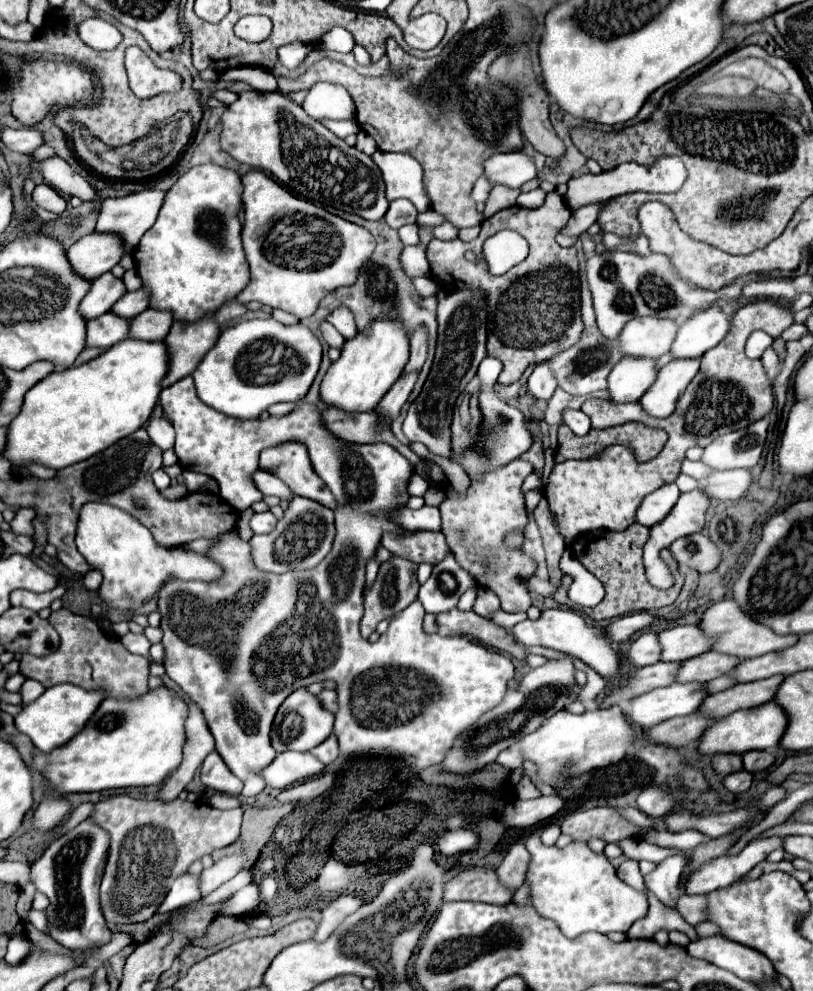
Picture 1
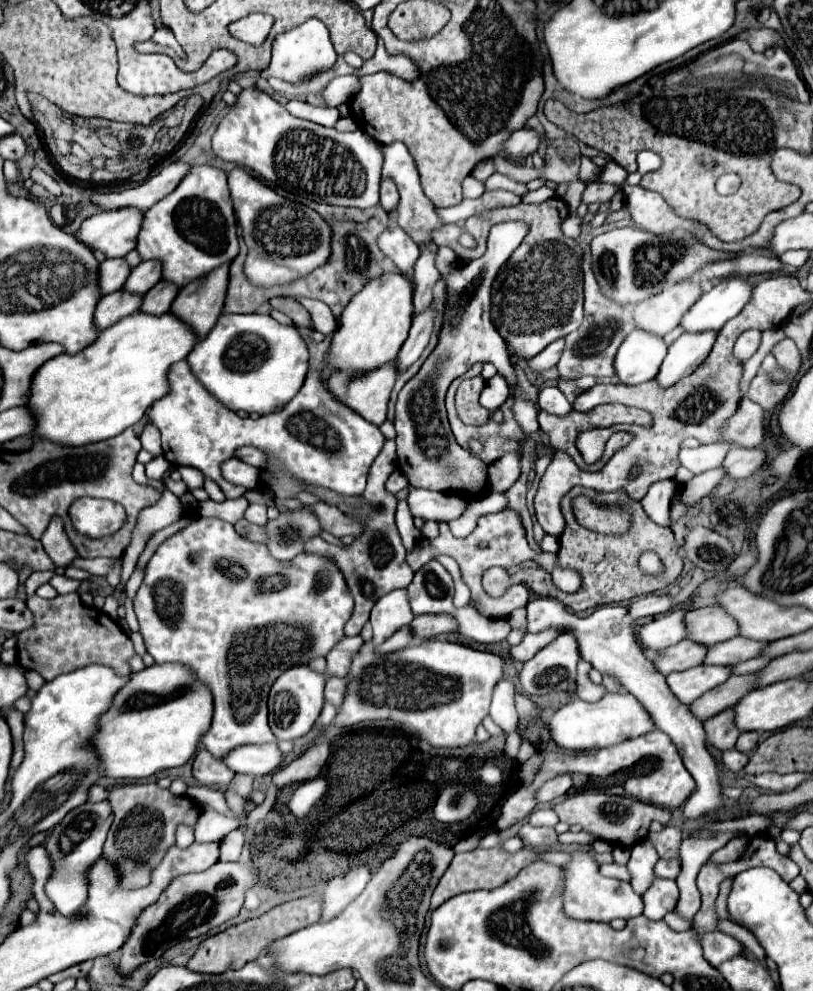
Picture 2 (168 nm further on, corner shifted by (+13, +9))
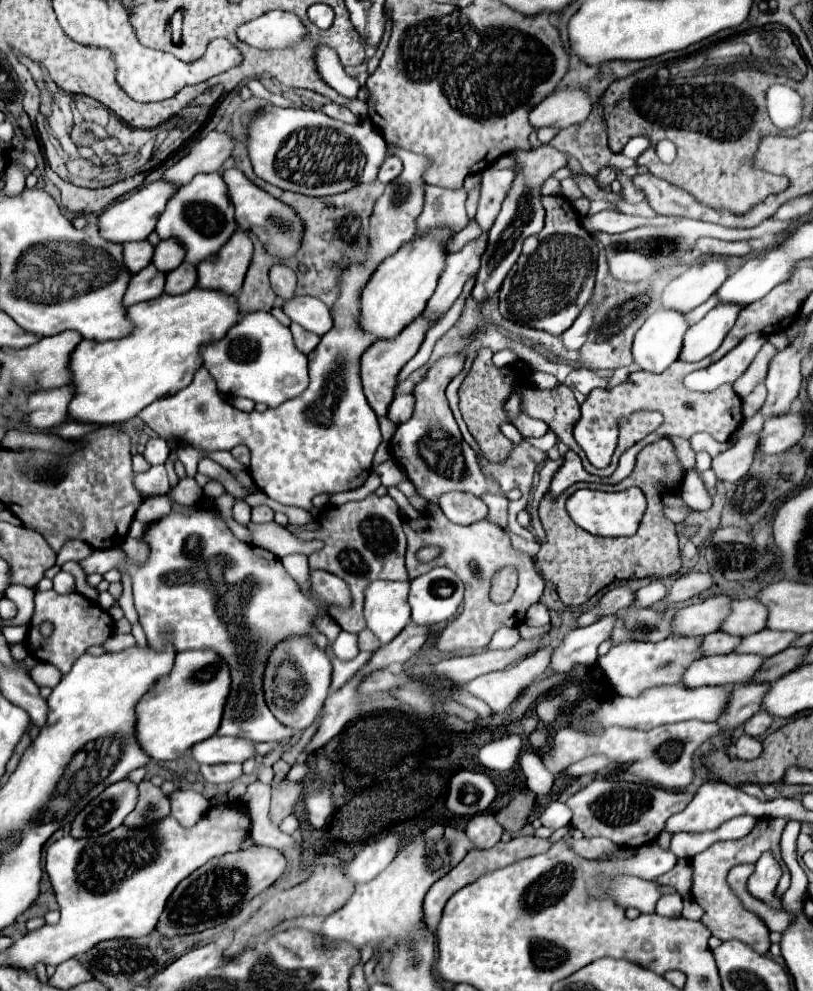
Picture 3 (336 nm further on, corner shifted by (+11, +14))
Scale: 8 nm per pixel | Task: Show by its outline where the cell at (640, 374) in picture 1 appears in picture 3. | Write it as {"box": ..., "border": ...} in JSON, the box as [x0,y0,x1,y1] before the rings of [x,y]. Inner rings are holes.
{"box":[631,310,689,372],"border":[[[657,310],[635,334],[631,348],[633,362],[645,372],[663,372],[677,360],[687,328],[689,324],[683,314],[677,314],[675,310]]]}

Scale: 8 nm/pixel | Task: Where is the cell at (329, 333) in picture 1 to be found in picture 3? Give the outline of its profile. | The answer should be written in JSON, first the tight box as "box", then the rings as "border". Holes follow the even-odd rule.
{"box":[271,264,297,302],"border":[[[275,264],[271,268],[271,286],[273,292],[283,300],[289,302],[295,296],[295,284],[297,284],[297,276],[289,266],[283,264]]]}

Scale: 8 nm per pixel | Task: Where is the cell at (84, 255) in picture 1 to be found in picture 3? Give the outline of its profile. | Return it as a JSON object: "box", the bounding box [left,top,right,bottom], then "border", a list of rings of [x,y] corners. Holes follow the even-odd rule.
{"box":[99,180,177,244],"border":[[[157,180],[151,182],[149,186],[139,188],[137,192],[133,192],[129,198],[115,202],[113,206],[107,206],[101,214],[99,214],[99,234],[115,244],[125,244],[125,242],[137,242],[137,240],[145,240],[151,232],[153,226],[157,224],[157,218],[161,216],[161,210],[165,208],[165,202],[173,196],[173,192],[177,192],[177,188],[173,188],[171,182],[167,180]]]}

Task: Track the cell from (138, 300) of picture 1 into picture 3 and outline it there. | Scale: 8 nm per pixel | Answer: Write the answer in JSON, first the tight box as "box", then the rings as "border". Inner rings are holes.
{"box":[151,240,183,272],"border":[[[161,240],[157,246],[155,246],[155,252],[153,252],[153,258],[151,258],[151,264],[161,270],[161,272],[169,272],[173,268],[177,268],[181,262],[183,262],[183,250],[179,246],[177,240]]]}

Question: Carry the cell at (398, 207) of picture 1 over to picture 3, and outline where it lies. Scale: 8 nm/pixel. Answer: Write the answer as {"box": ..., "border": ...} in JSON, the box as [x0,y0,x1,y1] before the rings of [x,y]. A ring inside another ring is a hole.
{"box":[379,156,403,184],"border":[[[389,156],[389,158],[383,162],[381,170],[379,170],[379,180],[381,180],[383,184],[389,184],[389,182],[393,182],[393,180],[397,178],[397,174],[401,174],[401,172],[403,172],[403,162],[401,162],[401,158]]]}

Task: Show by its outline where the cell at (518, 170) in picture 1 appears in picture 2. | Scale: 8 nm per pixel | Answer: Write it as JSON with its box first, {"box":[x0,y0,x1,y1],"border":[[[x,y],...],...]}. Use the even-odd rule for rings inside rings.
{"box":[505,129,543,157],"border":[[[519,129],[515,131],[507,143],[505,143],[505,151],[513,157],[527,157],[533,151],[537,151],[537,147],[541,145],[543,135],[535,129]]]}

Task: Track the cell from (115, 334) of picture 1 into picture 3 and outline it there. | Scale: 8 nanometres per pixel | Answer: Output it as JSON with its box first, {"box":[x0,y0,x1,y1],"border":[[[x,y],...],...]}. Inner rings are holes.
{"box":[123,266,165,308],"border":[[[147,266],[145,270],[131,276],[127,292],[123,296],[123,306],[129,308],[137,302],[145,302],[145,300],[153,300],[161,296],[163,284],[165,284],[165,274],[161,274],[153,266]]]}

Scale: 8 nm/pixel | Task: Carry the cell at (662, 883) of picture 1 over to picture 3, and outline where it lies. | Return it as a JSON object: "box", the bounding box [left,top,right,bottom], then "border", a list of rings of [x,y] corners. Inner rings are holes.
{"box":[655,892,681,918],"border":[[[673,892],[673,894],[661,896],[657,906],[655,906],[655,912],[661,916],[669,916],[669,918],[681,916],[681,894]]]}

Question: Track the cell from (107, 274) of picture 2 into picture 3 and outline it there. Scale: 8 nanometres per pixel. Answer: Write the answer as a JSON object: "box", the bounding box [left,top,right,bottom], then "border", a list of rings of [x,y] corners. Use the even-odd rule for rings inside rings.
{"box":[123,240,153,274],"border":[[[147,240],[123,244],[123,264],[129,270],[129,274],[137,274],[137,270],[149,266],[151,256],[153,256],[153,246]]]}

